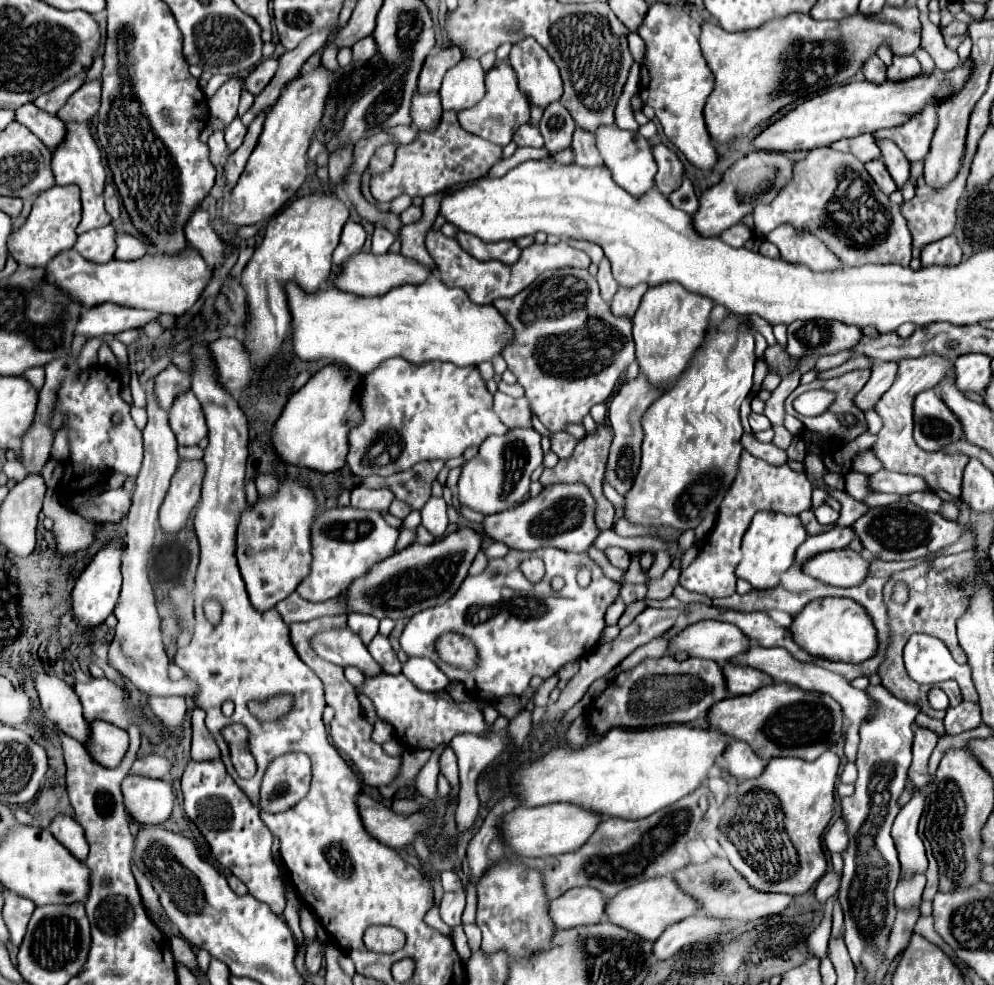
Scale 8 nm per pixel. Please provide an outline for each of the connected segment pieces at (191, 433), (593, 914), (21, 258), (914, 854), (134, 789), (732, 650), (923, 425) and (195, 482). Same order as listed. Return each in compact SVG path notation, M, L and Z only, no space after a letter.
M192 390L178 396L168 416L170 416L170 426L176 434L178 446L196 446L208 434L202 406L192 394Z
M572 888L562 896L550 900L550 918L556 928L574 928L582 924L596 924L604 918L606 898L590 888Z
M54 186L38 194L32 204L32 212L26 218L24 226L14 232L8 240L8 252L14 256L18 264L26 264L30 268L44 266L50 258L54 258L62 250L70 250L76 244L76 226L80 224L82 204L80 204L80 188L78 186Z
M916 790L912 800L900 810L892 826L892 838L898 848L898 860L902 864L902 876L916 876L918 872L926 872L928 860L924 852L924 842L918 836L918 822L924 812L924 798Z
M126 776L122 782L122 796L128 814L144 826L162 824L170 818L174 794L172 784L144 776Z
M702 620L702 622L686 626L678 636L674 636L674 640L668 642L668 654L676 656L678 652L686 652L688 656L714 660L714 662L722 664L728 658L744 652L748 646L750 646L750 640L746 640L746 636L734 624L726 624L726 622L718 622L718 620Z
M934 390L920 392L914 400L914 440L926 452L964 438L962 424Z
M182 458L178 462L164 504L160 506L160 528L166 534L176 534L186 524L190 512L200 500L202 478L204 478L202 460Z

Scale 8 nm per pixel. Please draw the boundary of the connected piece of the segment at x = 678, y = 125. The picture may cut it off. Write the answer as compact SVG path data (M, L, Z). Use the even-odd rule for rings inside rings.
M660 2L652 4L642 26L638 28L638 34L646 42L646 58L642 62L640 76L642 102L654 108L666 138L686 156L692 166L712 170L718 154L706 130L702 110L708 94L712 92L714 76L702 58L696 36L690 30L688 14L680 6Z

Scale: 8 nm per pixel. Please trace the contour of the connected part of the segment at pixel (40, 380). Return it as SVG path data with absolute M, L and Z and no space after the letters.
M30 368L30 372L24 372L22 376L26 376L26 380L34 384L34 388L42 388L44 384L44 368Z

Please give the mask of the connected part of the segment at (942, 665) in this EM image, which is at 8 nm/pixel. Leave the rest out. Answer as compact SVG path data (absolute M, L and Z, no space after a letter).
M926 634L910 636L904 648L904 664L908 676L918 684L938 684L942 680L956 680L964 700L976 702L976 690L970 676L970 666L956 664L944 644Z

